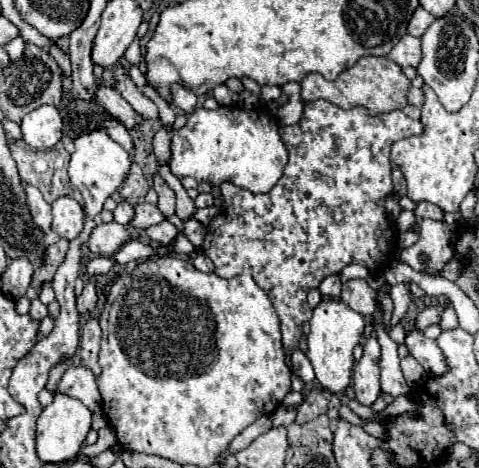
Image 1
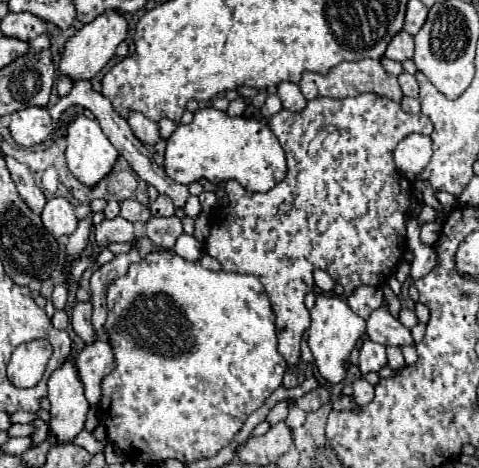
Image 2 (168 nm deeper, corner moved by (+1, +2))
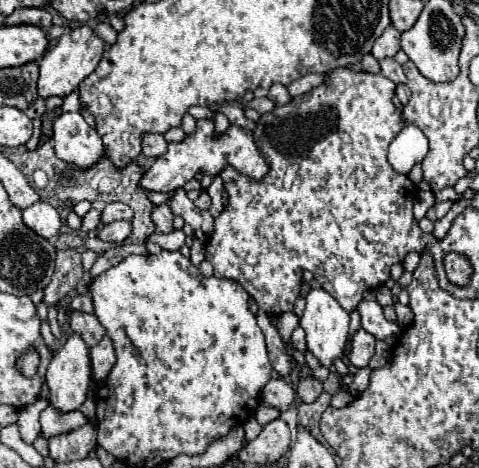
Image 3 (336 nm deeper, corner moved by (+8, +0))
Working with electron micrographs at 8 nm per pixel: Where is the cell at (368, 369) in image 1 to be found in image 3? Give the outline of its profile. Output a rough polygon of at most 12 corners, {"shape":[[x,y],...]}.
{"shape":[[360,329],[352,339],[350,363],[366,367],[376,337]]}

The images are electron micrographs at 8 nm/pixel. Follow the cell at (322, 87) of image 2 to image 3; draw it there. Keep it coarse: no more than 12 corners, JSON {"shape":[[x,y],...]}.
{"shape":[[320,73],[292,81],[288,93],[292,97],[304,95],[324,81]]}

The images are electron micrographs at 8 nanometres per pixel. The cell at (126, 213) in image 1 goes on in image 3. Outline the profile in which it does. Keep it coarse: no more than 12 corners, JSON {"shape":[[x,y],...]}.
{"shape":[[90,209],[82,217],[80,231],[92,231],[100,225],[100,213]]}

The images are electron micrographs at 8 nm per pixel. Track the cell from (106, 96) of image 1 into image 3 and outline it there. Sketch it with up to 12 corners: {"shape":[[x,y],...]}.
{"shape":[[162,135],[144,137],[142,153],[160,157],[168,149]]}

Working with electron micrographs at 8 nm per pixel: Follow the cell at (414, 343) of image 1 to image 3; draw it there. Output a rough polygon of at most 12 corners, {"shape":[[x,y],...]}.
{"shape":[[360,301],[362,327],[394,345],[402,333],[376,301]]}

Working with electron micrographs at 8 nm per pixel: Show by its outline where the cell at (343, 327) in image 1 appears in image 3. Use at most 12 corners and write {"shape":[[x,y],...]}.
{"shape":[[324,289],[306,295],[308,351],[332,369],[348,343],[350,313]]}

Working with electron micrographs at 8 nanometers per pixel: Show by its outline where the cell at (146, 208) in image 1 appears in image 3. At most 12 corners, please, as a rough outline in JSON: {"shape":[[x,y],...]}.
{"shape":[[108,203],[102,223],[132,219],[132,209],[124,203]]}

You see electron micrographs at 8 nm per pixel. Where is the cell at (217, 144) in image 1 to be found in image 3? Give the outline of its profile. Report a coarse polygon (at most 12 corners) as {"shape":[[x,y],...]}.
{"shape":[[214,121],[168,145],[138,187],[168,193],[224,165],[252,179],[268,163],[246,129]]}

